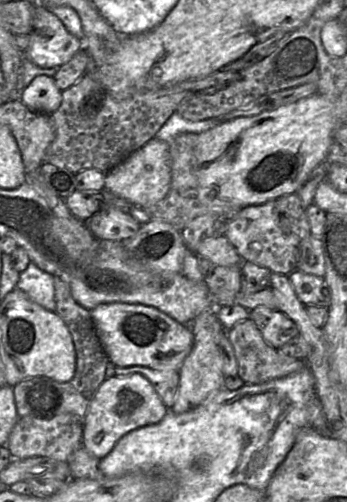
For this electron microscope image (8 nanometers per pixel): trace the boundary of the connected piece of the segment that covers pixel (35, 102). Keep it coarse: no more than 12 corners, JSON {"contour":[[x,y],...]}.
{"contour":[[40,75],[19,99],[30,110],[51,115],[62,96],[54,77]]}

